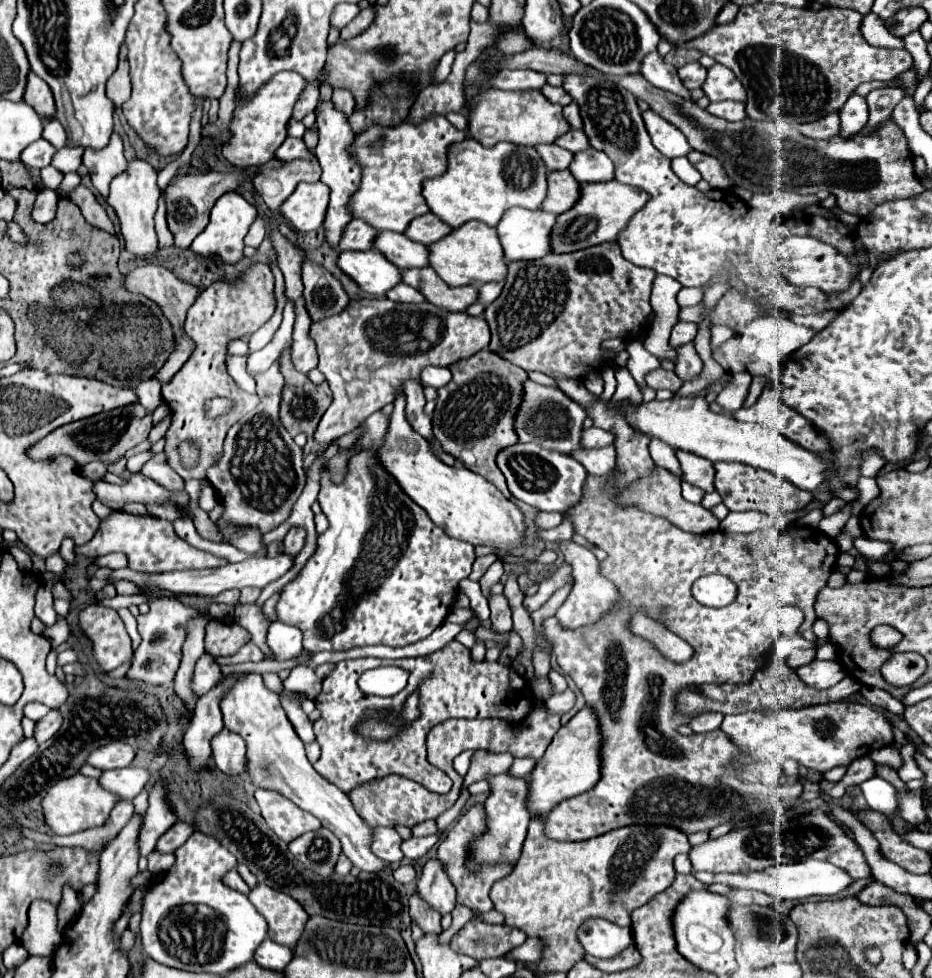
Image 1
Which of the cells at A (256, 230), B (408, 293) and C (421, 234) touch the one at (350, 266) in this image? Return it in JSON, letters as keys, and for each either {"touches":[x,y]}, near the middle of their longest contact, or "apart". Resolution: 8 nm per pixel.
{"A":"apart","B":{"touches":[393,287]},"C":"apart"}

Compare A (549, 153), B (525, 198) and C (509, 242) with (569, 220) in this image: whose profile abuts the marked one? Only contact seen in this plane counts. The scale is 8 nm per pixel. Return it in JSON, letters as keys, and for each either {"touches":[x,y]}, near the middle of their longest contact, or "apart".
{"A":"apart","B":"apart","C":{"touches":[551,232]}}

